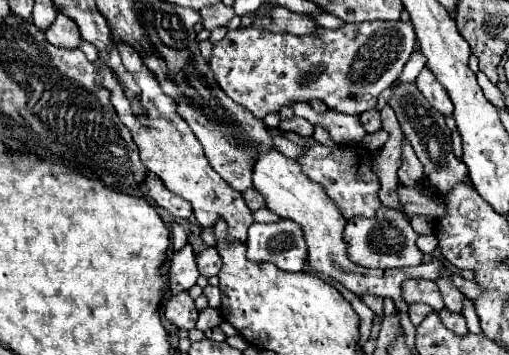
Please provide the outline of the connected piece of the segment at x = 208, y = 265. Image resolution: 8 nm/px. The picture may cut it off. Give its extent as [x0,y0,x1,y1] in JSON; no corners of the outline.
[195,247,221,277]

